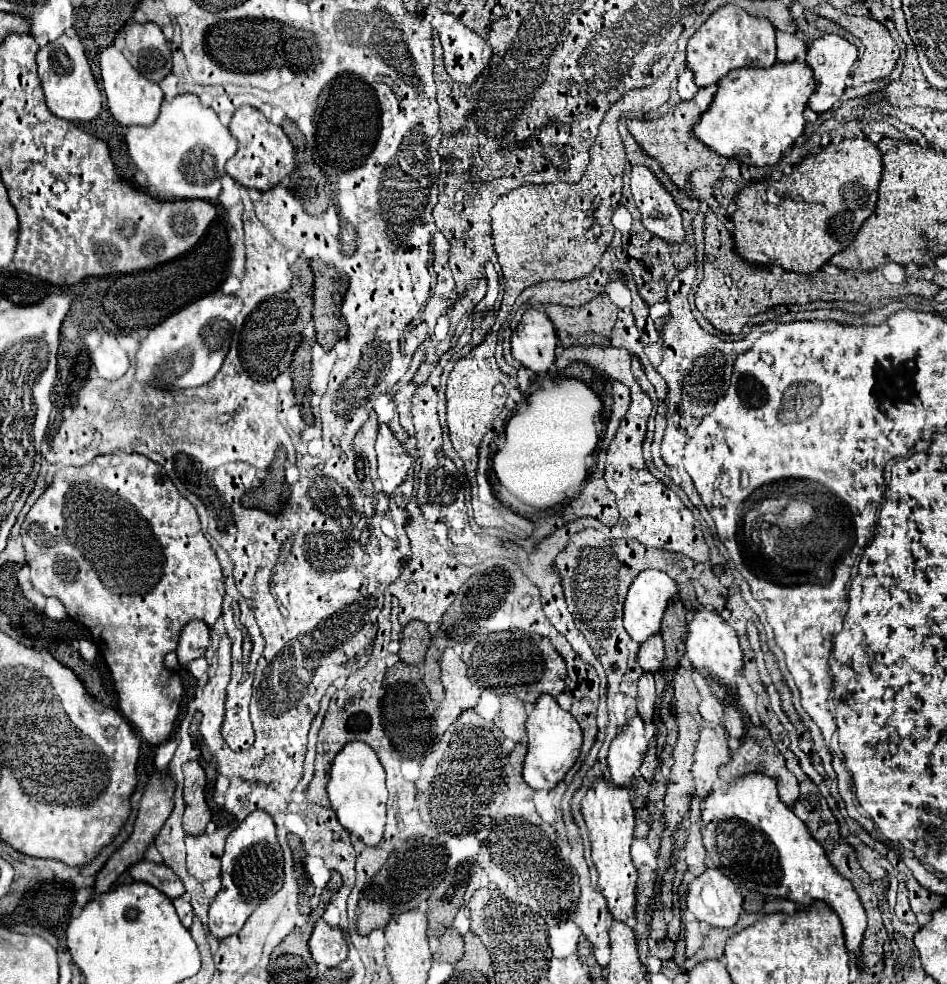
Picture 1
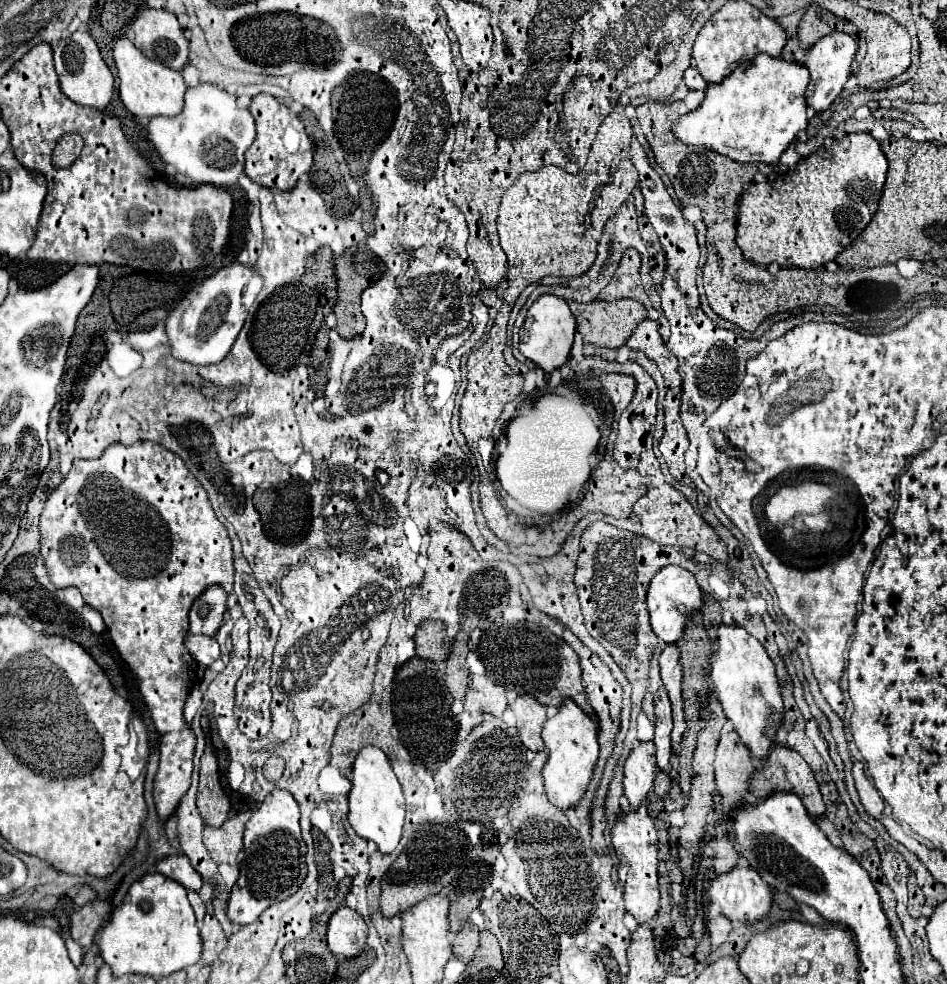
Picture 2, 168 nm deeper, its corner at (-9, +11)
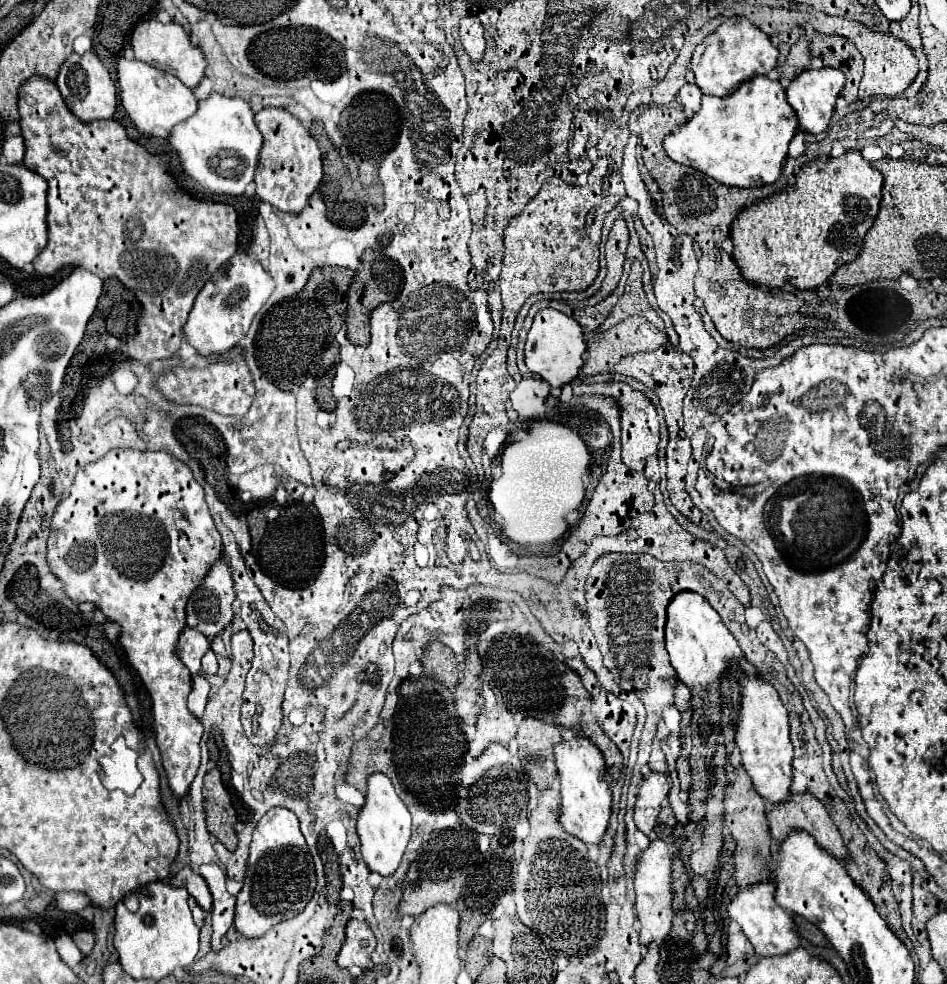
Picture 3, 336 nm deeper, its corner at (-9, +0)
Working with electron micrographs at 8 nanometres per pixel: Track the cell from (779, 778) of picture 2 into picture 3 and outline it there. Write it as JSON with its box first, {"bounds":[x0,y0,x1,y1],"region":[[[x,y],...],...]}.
{"bounds":[766,792,848,858],"region":[[[810,792],[790,794],[790,798],[786,802],[780,802],[776,806],[772,806],[772,810],[766,812],[766,818],[768,818],[768,826],[770,826],[770,836],[774,838],[774,842],[780,842],[788,834],[788,830],[800,828],[800,830],[806,830],[808,834],[812,834],[816,838],[818,846],[824,848],[824,850],[828,850],[836,858],[848,858],[848,852],[844,848],[844,842],[842,842],[842,836],[840,836],[838,828],[830,820],[824,804],[820,804],[818,798],[812,796]]]}

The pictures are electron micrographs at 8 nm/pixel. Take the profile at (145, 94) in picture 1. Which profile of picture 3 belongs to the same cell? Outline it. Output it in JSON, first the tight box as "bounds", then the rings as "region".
{"bounds":[118,58,196,132],"region":[[[120,58],[118,84],[120,84],[122,106],[140,132],[152,132],[154,128],[172,130],[176,124],[188,120],[196,112],[196,98],[192,90],[184,86],[176,76],[156,70],[146,62]]]}

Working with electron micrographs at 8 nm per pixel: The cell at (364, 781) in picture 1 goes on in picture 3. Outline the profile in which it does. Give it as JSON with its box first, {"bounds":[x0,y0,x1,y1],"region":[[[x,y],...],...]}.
{"bounds":[358,772,410,876],"region":[[[382,772],[368,776],[366,802],[358,814],[358,836],[362,844],[362,856],[368,868],[382,876],[394,874],[410,840],[410,812],[406,804],[398,798],[390,778]]]}

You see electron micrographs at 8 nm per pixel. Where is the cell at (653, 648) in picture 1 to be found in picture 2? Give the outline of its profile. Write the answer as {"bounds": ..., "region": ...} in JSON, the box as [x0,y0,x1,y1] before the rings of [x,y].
{"bounds":[658,645,686,755],"region":[[[666,645],[662,655],[658,657],[658,661],[660,661],[664,687],[668,691],[670,703],[672,703],[672,713],[674,713],[672,749],[678,755],[680,753],[680,743],[682,743],[682,733],[686,729],[686,723],[684,723],[684,701],[682,701],[682,665],[680,665],[678,647]]]}

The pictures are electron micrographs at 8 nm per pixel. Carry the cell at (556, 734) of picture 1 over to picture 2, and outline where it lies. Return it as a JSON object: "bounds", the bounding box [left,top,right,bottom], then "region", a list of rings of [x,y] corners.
{"bounds":[542,699,598,809],"region":[[[564,699],[556,717],[548,719],[542,729],[542,739],[548,751],[548,761],[544,765],[544,785],[548,801],[558,809],[574,809],[580,805],[598,761],[598,725],[592,721],[572,699]]]}

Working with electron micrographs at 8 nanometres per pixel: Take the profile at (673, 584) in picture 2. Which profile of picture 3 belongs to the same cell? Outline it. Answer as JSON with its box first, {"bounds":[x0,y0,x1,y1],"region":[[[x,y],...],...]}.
{"bounds":[664,592,742,688],"region":[[[680,592],[666,610],[664,642],[670,656],[670,664],[676,670],[678,678],[690,688],[718,688],[718,678],[726,670],[728,662],[742,658],[742,650],[728,628],[722,624],[718,612],[696,592]]]}

